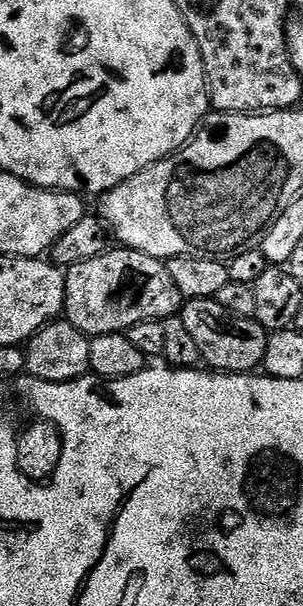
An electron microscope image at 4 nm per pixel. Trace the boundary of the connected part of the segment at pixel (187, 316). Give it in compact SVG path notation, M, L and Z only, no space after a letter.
M191 298L182 305L179 316L187 332L195 340L206 367L226 374L248 374L256 371L265 361L270 331L257 323L254 317L235 316L223 308L216 298Z

